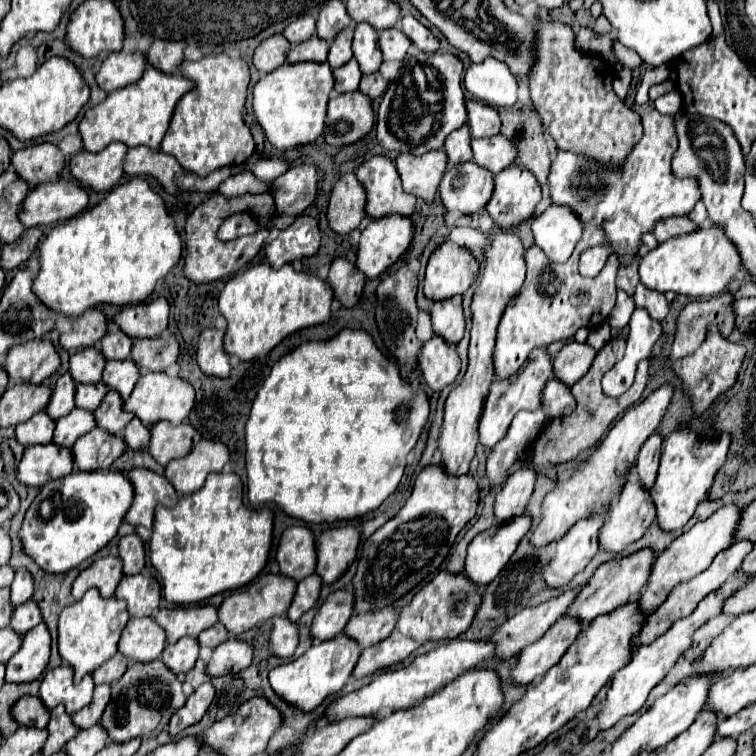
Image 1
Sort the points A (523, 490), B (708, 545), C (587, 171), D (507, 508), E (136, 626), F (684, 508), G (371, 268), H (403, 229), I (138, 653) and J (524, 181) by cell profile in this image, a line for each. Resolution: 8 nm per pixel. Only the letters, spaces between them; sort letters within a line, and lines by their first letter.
A D
B
C
E I
F
G H
J

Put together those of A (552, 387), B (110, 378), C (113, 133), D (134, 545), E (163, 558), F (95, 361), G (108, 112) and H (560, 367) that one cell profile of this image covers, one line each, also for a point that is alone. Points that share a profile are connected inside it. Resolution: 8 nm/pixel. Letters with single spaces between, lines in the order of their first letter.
A
B
C G
D
E
F
H

